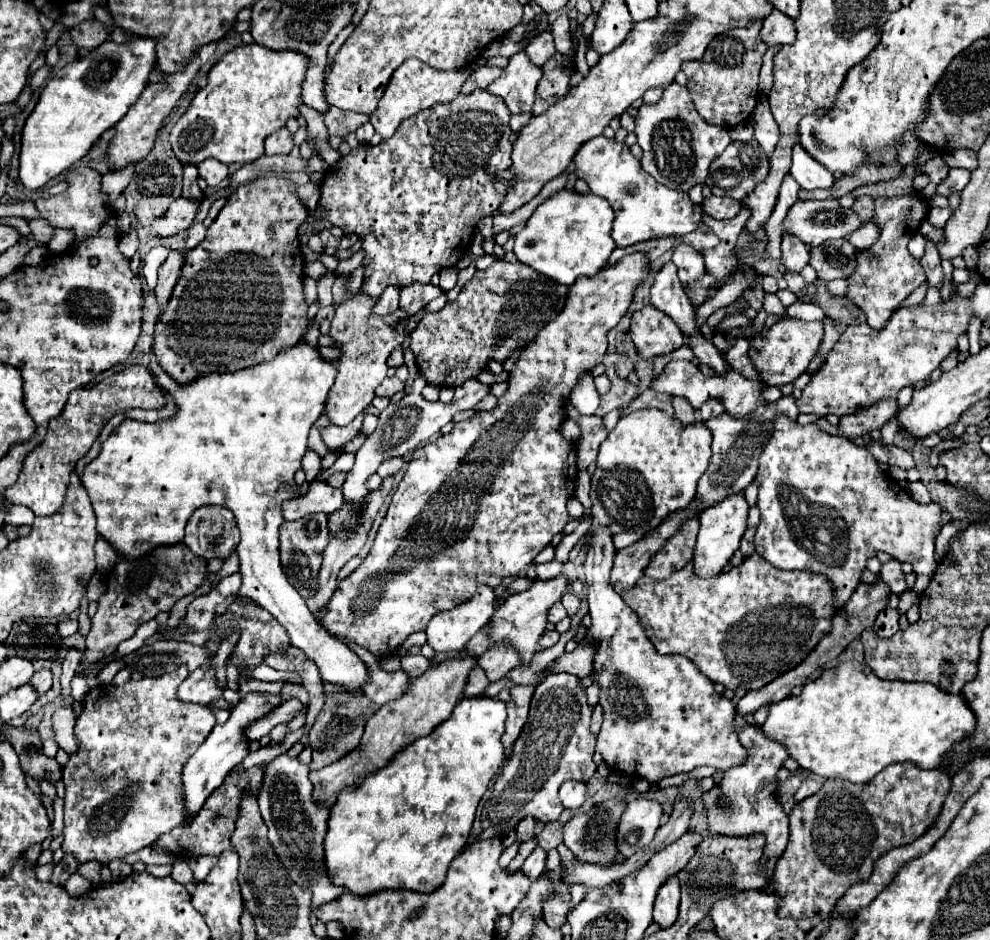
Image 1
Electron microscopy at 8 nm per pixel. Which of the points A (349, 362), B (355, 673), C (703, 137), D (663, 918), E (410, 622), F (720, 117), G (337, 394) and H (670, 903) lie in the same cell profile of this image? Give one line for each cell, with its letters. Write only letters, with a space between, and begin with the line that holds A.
A G
B
C
D H
E
F

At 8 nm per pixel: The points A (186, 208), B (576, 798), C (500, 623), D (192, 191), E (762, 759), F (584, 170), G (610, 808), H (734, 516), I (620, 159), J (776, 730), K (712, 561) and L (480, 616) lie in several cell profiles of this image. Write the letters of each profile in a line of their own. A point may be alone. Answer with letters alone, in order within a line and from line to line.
A
B
C
D
E
F I
G
H K
J
L

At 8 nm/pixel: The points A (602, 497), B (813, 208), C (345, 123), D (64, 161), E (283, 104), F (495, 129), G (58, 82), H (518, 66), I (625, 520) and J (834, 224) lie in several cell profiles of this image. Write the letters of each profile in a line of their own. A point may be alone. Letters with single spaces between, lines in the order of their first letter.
A I
B J
C
D G
E
F
H

